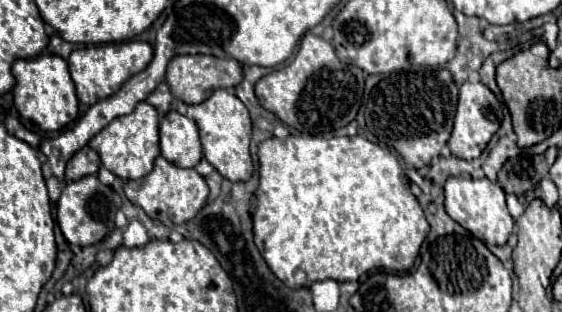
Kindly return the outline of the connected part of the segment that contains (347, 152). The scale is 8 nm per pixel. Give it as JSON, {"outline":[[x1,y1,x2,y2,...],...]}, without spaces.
{"outline":[[290,134,288,138,268,138,258,146,258,162,260,162,260,186,256,190,256,212,252,214,254,222,254,242,270,266,270,270,288,286,295,289,299,287,309,287,310,284,318,280,332,278,336,282,346,282,358,280,360,274,372,270,372,268,384,268,392,272,406,272,412,268,419,255,422,242,426,234,430,232,430,226,426,222,426,216,416,200,416,196,410,192,410,180,404,174,402,166,398,172,398,158,388,147,368,142,362,136,336,137,328,134]]}

